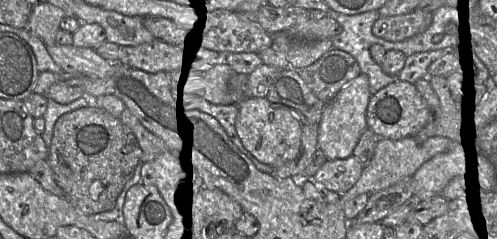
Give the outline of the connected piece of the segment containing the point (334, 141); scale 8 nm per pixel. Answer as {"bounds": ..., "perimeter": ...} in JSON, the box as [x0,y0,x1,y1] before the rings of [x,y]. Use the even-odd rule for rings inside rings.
{"bounds":[317,73,371,160],"perimeter":[[[365,73],[351,80],[337,95],[326,104],[320,123],[317,126],[317,146],[327,160],[345,159],[353,154],[363,132],[367,129],[366,109],[371,94],[369,79]]]}

